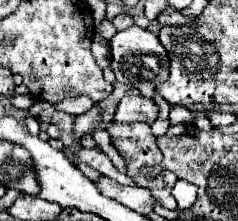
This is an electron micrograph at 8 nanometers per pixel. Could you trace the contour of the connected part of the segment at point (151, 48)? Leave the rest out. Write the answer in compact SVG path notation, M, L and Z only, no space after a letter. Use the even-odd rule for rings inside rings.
M137 25L115 33L115 37L111 39L111 69L115 73L117 79L125 79L121 75L125 75L125 71L121 73L121 63L127 55L157 55L161 59L167 57L163 45L159 43L159 39L155 35L151 35L147 29L141 29Z

